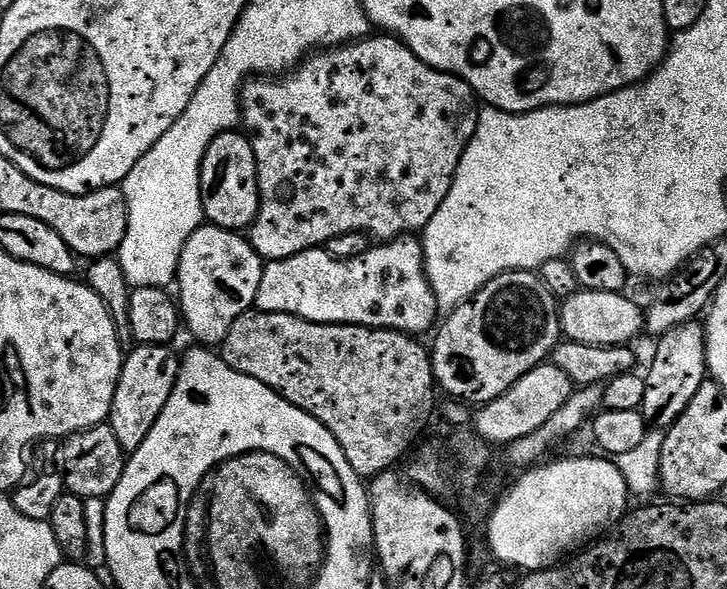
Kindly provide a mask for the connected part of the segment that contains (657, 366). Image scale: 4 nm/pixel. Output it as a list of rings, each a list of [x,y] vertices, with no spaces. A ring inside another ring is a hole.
[[[691,320],[682,326],[674,326],[674,330],[670,330],[664,336],[659,337],[655,344],[656,353],[653,354],[652,365],[648,368],[648,384],[646,380],[642,388],[642,411],[645,424],[653,429],[667,430],[684,413],[686,406],[690,406],[690,398],[694,398],[694,394],[698,394],[698,386],[702,386],[709,375],[705,325],[696,320]]]

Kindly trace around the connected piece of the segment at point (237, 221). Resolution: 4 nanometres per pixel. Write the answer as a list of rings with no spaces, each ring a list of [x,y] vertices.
[[[243,131],[223,132],[218,134],[218,138],[214,138],[214,142],[210,142],[200,167],[200,193],[202,194],[204,218],[207,223],[215,224],[217,228],[225,228],[226,231],[237,234],[251,229],[260,209],[260,179],[256,173],[252,141]]]

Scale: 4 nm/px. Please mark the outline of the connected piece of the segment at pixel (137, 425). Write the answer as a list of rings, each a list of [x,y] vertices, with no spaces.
[[[141,344],[133,347],[124,357],[124,369],[114,398],[110,426],[125,453],[136,452],[138,446],[146,442],[150,430],[158,422],[166,404],[170,402],[182,363],[181,357],[175,356],[172,350],[166,344]]]

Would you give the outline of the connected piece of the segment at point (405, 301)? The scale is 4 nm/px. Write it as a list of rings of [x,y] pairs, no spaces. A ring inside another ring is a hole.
[[[415,235],[398,236],[395,240],[380,242],[369,252],[364,252],[361,256],[352,256],[349,260],[339,260],[336,256],[331,256],[328,250],[323,247],[311,248],[302,254],[294,254],[285,260],[269,260],[265,263],[262,282],[258,282],[258,294],[256,295],[255,307],[261,312],[281,312],[297,316],[303,320],[309,320],[315,324],[361,324],[363,328],[390,328],[394,332],[407,332],[409,334],[421,334],[432,323],[437,323],[436,316],[440,312],[440,307],[436,301],[434,290],[428,281],[428,273],[424,270],[424,245]]]

